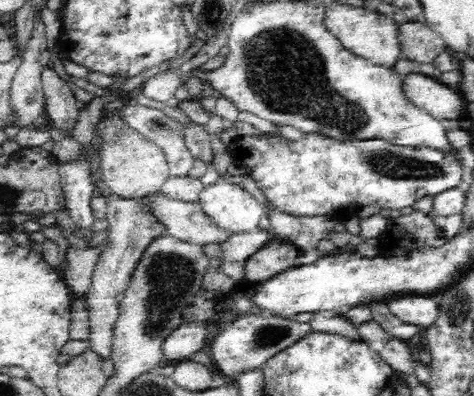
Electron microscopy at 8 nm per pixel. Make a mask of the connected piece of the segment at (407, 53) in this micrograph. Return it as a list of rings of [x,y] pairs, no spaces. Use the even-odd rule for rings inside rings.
[[[406,22],[398,26],[398,43],[400,58],[417,61],[417,63],[433,63],[442,53],[447,51],[441,35],[428,24],[421,22]]]

